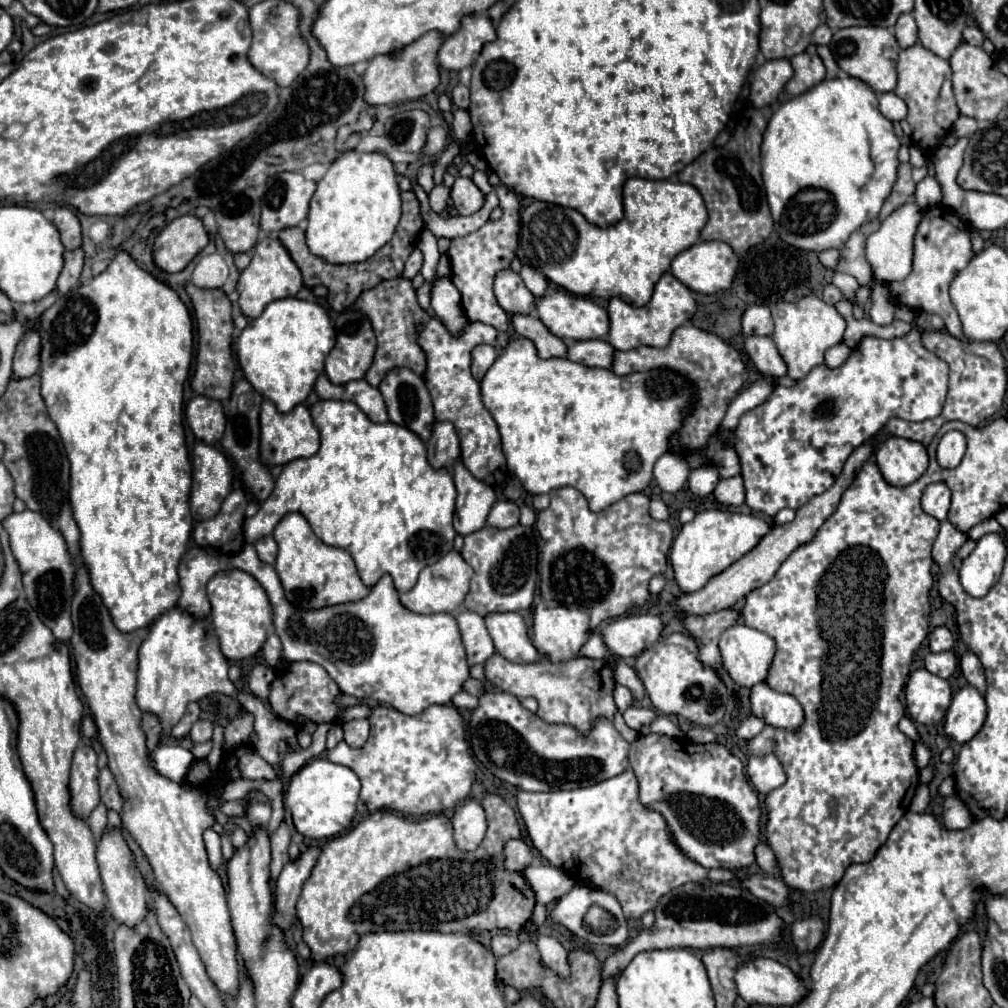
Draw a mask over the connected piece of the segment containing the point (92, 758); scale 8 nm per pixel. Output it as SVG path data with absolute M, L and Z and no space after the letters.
M82 746L74 752L68 786L72 814L78 818L88 818L90 812L100 804L96 752L90 746Z

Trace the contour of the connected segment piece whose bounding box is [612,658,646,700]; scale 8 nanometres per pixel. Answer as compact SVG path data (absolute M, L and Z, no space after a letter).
M618 658L612 662L612 668L614 668L614 678L616 678L616 682L622 684L622 686L626 686L626 688L632 692L634 700L642 700L642 698L646 696L644 684L638 680L634 668L630 668L628 664L624 664L624 662L618 660Z

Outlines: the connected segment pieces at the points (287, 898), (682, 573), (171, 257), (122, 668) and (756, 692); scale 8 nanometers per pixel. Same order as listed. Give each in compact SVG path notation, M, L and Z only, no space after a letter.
M308 846L296 860L284 866L282 874L276 878L274 896L276 896L276 914L274 922L286 930L294 922L294 906L300 894L304 880L310 876L320 854L320 846Z
M704 510L682 526L670 548L670 562L682 592L700 590L712 576L724 572L746 552L750 552L760 538L770 530L770 524L752 514L734 514L726 510Z
M194 214L172 220L154 242L154 262L166 272L184 270L208 244L208 232Z
M84 562L76 568L74 576L74 598L72 598L72 624L74 624L74 634L70 638L72 650L74 650L74 660L76 660L76 676L80 690L92 710L94 724L98 730L98 738L102 742L104 752L108 754L108 768L112 770L118 788L122 796L126 798L124 810L122 810L122 824L126 830L132 834L132 838L138 842L142 852L146 854L150 866L154 868L156 882L160 890L170 898L170 902L176 906L180 912L182 920L186 922L188 930L192 932L192 942L206 966L206 972L214 986L218 988L220 994L234 996L238 994L238 982L240 982L240 968L236 962L236 940L230 924L230 914L226 906L226 892L222 886L222 880L216 870L212 870L208 852L204 848L202 832L214 824L214 818L206 812L206 800L208 794L202 788L192 788L184 790L180 784L156 774L148 760L148 752L144 746L144 732L140 730L140 708L136 706L134 694L136 694L136 670L138 670L138 648L144 642L146 634L150 632L150 626L140 628L136 632L120 632L114 622L110 622L110 612L106 606L102 606L102 596L90 586L90 574L84 566Z
M766 682L752 688L750 706L758 718L774 728L798 732L804 722L804 710L800 702L790 694L772 690Z

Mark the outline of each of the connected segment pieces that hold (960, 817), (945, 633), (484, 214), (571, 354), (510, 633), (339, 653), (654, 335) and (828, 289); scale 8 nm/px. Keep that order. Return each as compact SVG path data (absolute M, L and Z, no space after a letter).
M948 796L944 802L942 822L948 830L964 830L972 824L970 810L966 810L966 804L958 796Z
M946 626L936 628L928 636L928 640L930 640L930 650L932 652L944 652L944 650L950 650L954 646L954 636L952 636L952 632Z
M414 184L412 190L416 192L416 196L418 196L418 200L420 200L422 218L424 218L424 222L426 222L426 228L432 230L432 234L434 234L436 238L440 238L440 236L464 236L464 234L470 234L470 232L478 230L478 228L490 218L492 208L498 206L498 196L496 196L496 192L490 192L490 194L486 196L486 204L484 204L478 212L474 212L474 214L470 214L470 216L442 218L440 214L436 214L436 212L430 210L430 206L428 206L428 196L426 196L426 192L424 192L418 184Z
M586 340L574 342L568 346L568 358L572 362L590 366L590 368L606 368L610 370L614 362L614 348L606 340Z
M494 612L486 618L486 628L496 644L496 652L510 662L534 662L542 658L528 638L526 624L518 612Z
M246 544L238 554L230 556L230 566L252 574L264 586L264 590L272 602L272 608L274 608L274 628L282 642L284 658L288 662L310 660L310 662L320 664L334 678L334 682L338 684L338 688L344 694L356 696L360 700L362 698L376 700L376 702L382 702L388 706L394 704L394 708L398 712L416 716L432 704L450 704L450 700L458 692L462 692L462 686L470 676L470 668L466 662L462 638L458 638L458 624L456 624L454 616L444 614L444 612L424 616L424 614L414 614L414 612L406 610L400 604L398 592L388 574L382 576L372 586L370 594L364 600L328 606L322 610L294 610L294 606L290 606L284 598L284 590L282 590L282 584L278 580L274 566L260 562L252 544Z
M666 272L654 288L652 300L642 306L630 306L620 298L612 298L610 306L608 306L608 314L610 314L610 332L608 332L608 342L616 348L616 350L632 350L638 346L666 346L670 342L670 334L690 322L690 318L696 314L696 302L694 296L690 292L688 286L684 286L678 278L674 278L670 272Z
M826 284L826 286L824 286L822 300L824 300L826 304L836 304L836 302L840 302L840 300L846 300L846 296L844 296L834 284Z

